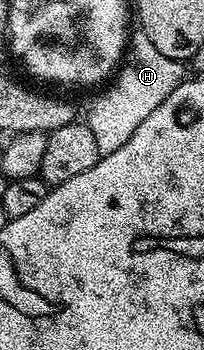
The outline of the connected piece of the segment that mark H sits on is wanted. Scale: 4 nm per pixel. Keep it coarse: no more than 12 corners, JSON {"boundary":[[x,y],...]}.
{"boundary":[[140,30],[89,104],[99,154],[115,154],[187,79]]}

